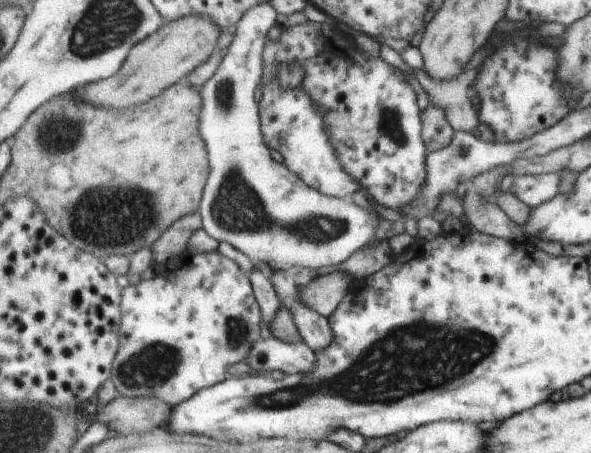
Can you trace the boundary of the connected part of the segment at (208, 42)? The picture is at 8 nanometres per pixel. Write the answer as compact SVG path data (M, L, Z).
M184 17L167 21L159 32L152 33L131 50L118 73L103 81L78 88L76 95L80 97L80 94L84 94L83 101L98 106L122 109L151 101L176 83L186 81L193 70L203 65L215 53L222 32L224 30L212 17Z

